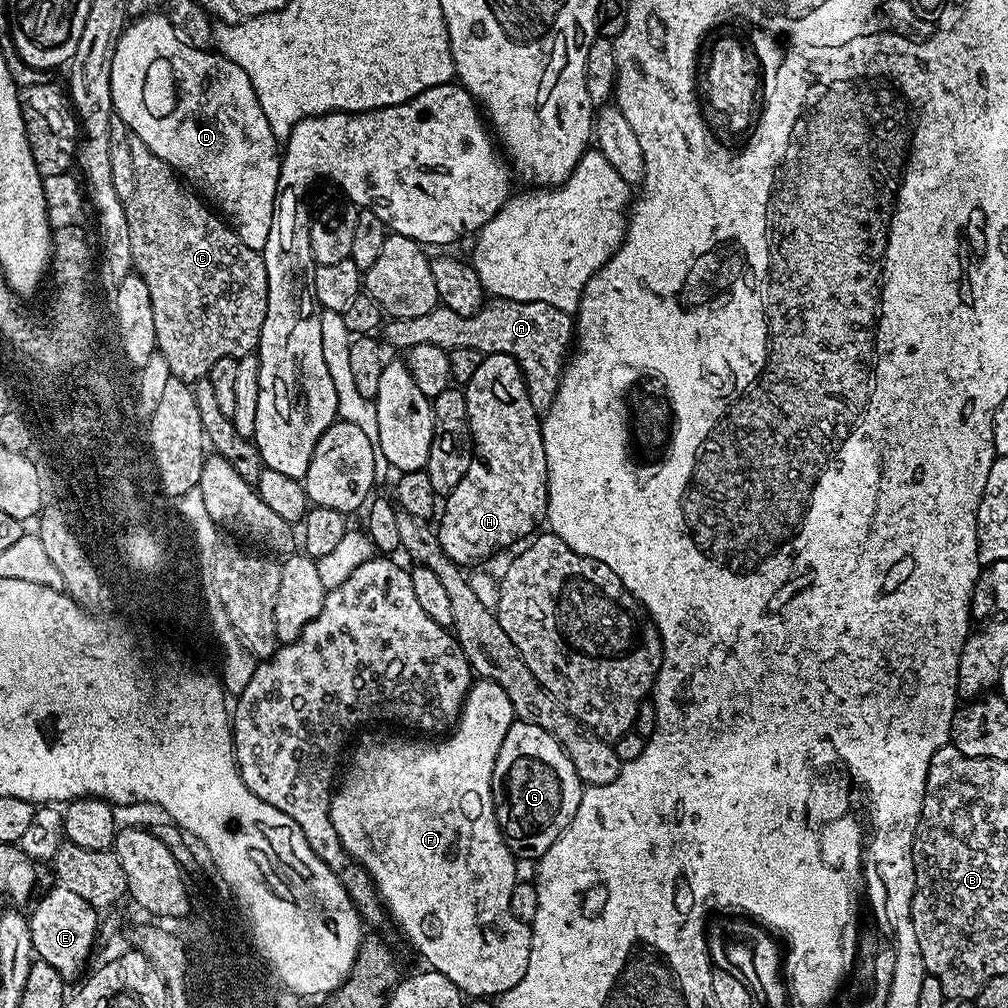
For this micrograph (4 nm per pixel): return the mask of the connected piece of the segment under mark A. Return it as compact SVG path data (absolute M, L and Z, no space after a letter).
M495 298L489 299L484 307L469 316L454 314L454 310L438 306L430 310L430 314L422 314L418 318L389 319L383 325L383 332L383 343L389 349L407 350L429 344L445 350L469 348L485 354L510 354L522 370L530 402L537 414L547 412L554 402L560 375L564 372L574 344L574 320L569 313L546 302L514 302Z

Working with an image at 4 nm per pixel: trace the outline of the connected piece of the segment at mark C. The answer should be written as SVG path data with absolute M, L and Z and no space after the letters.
M132 138L130 155L134 162L134 194L126 201L126 222L130 222L130 250L135 275L150 286L156 350L166 362L170 362L173 376L187 382L203 380L218 358L241 358L253 355L259 349L268 297L264 257L243 244L235 227L225 223L203 199L200 201L176 169L162 162L150 146Z

